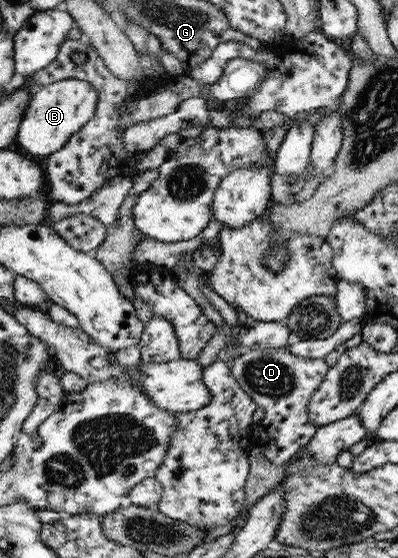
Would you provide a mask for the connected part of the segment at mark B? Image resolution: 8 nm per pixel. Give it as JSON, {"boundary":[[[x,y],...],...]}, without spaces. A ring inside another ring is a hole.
{"boundary":[[[70,79],[39,88],[28,108],[24,124],[21,125],[18,142],[21,149],[32,156],[50,156],[64,150],[69,139],[80,133],[84,126],[96,116],[99,91],[89,82]]]}

